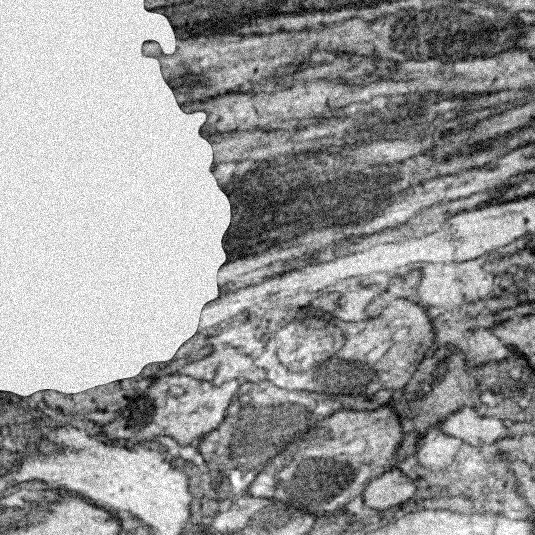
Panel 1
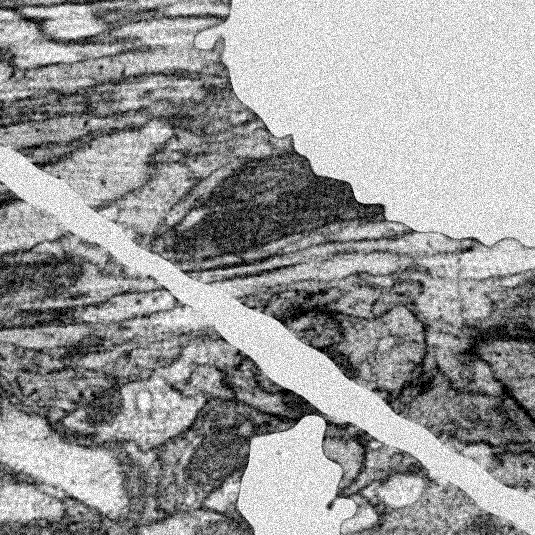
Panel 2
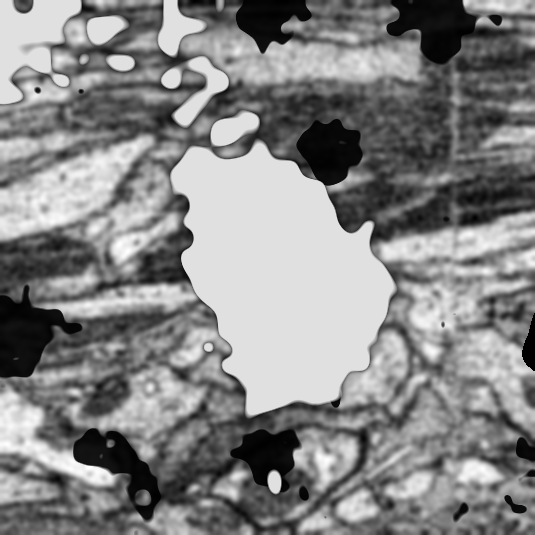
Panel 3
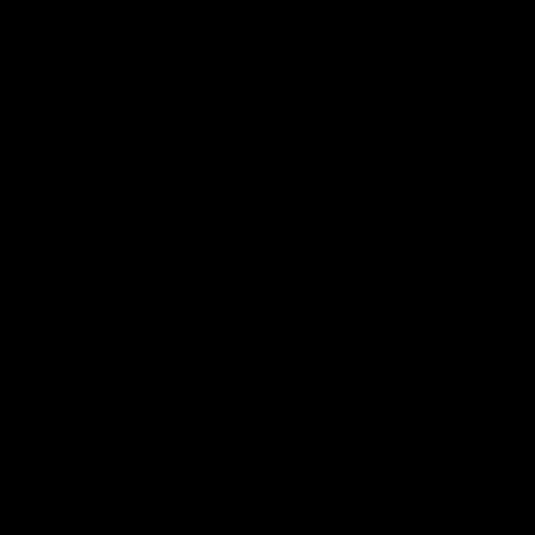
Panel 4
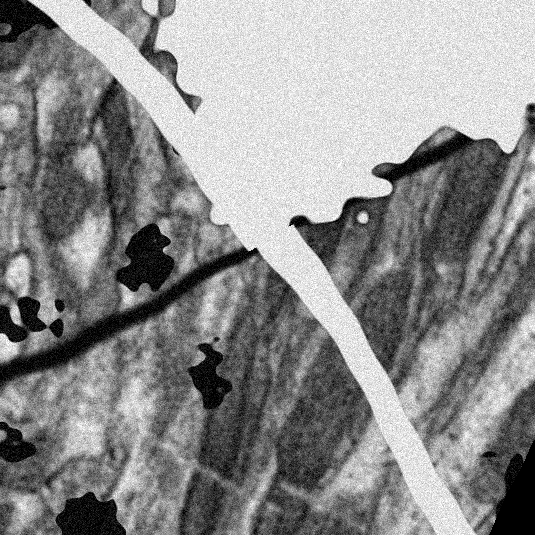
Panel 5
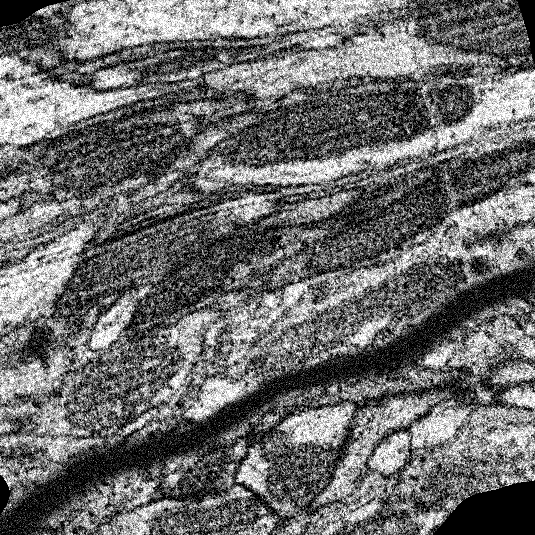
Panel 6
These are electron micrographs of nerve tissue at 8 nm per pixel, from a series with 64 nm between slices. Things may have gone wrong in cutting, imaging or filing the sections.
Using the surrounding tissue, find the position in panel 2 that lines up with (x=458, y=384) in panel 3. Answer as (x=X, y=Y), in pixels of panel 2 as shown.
(x=464, y=374)

